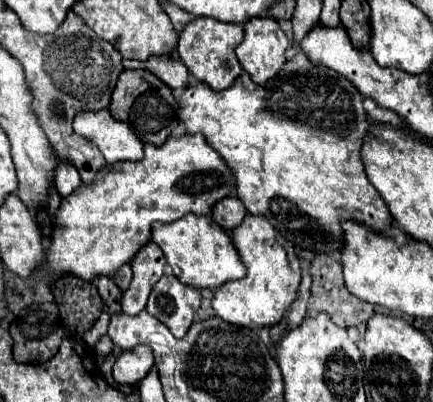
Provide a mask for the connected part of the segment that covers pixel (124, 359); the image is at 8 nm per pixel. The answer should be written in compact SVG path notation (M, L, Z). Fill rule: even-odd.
M137 346L133 350L125 350L117 356L113 364L113 378L119 384L137 386L147 372L153 368L153 354L147 346Z

